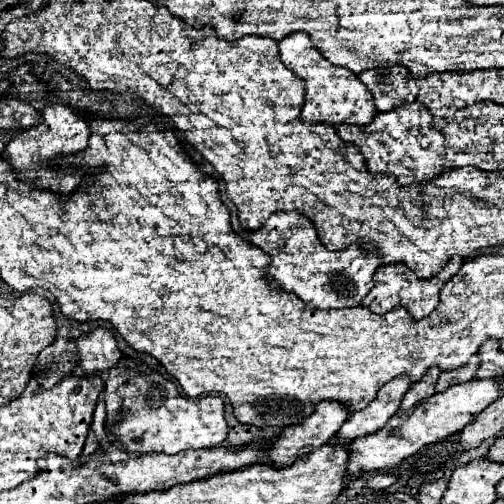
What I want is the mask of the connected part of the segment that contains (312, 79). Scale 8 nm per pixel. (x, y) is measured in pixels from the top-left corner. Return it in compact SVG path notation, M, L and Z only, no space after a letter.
M293 32L279 42L281 62L295 72L305 82L305 104L301 110L301 120L307 124L325 122L325 124L359 124L365 126L375 116L373 96L367 86L359 80L357 74L347 68L333 66L309 40L305 32Z

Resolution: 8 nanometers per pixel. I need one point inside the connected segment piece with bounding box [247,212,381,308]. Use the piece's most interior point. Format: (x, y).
(299, 263)

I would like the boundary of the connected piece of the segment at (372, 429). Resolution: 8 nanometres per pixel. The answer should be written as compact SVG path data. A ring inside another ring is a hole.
M399 376L395 380L391 380L387 386L383 386L377 392L377 398L363 410L353 412L347 422L341 426L341 430L337 432L337 436L345 442L351 442L359 436L367 436L367 434L375 434L377 430L381 430L387 420L399 412L401 408L401 400L407 394L411 386L411 378L409 376Z

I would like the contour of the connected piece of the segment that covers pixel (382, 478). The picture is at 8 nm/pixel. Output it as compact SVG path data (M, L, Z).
M379 472L379 474L373 474L369 480L367 480L367 486L373 488L373 490L383 490L387 486L391 486L395 482L395 474L391 472Z

